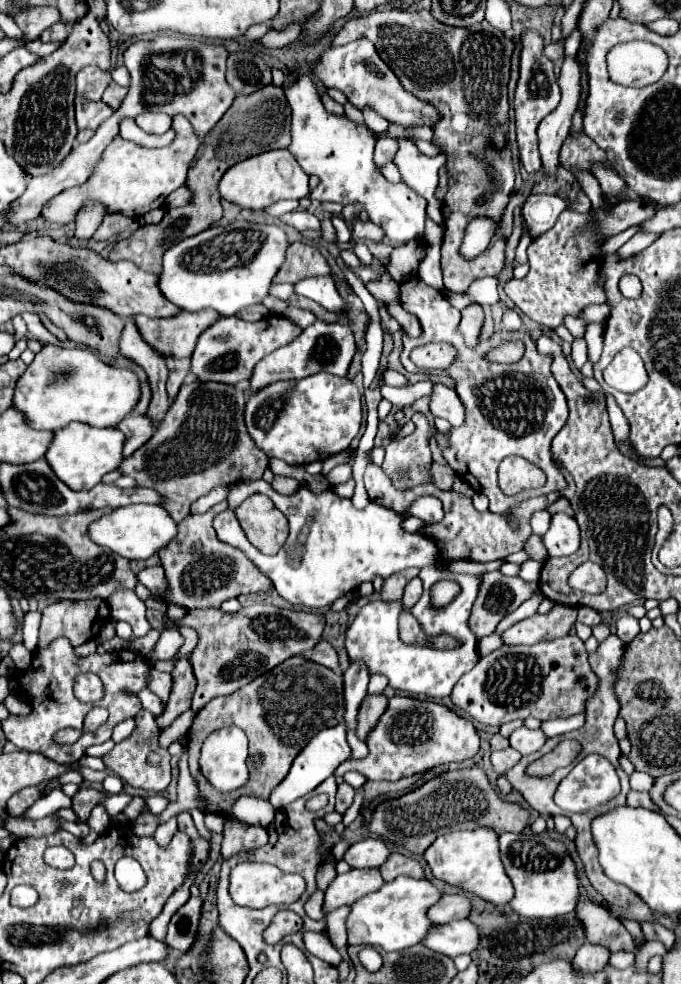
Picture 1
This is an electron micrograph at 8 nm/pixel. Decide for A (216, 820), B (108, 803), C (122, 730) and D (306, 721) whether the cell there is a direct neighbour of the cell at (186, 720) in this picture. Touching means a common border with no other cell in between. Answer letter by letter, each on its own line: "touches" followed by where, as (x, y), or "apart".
A: apart
B: apart
C: apart
D: touches (191, 724)

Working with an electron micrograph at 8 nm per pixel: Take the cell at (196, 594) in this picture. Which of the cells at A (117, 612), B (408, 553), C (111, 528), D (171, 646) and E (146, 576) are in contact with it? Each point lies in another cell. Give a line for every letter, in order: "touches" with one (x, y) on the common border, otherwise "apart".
A: apart
B: touches (239, 548)
C: touches (173, 538)
D: apart
E: touches (167, 580)

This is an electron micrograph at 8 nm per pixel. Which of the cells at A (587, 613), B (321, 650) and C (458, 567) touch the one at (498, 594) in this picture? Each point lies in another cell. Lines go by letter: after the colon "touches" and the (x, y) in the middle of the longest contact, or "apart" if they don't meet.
A: apart
B: apart
C: touches (489, 571)

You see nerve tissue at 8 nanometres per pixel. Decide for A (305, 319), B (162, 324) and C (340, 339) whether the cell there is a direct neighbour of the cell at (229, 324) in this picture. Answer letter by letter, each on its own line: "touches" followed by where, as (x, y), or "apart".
A: touches (293, 321)
B: touches (202, 333)
C: touches (273, 350)

